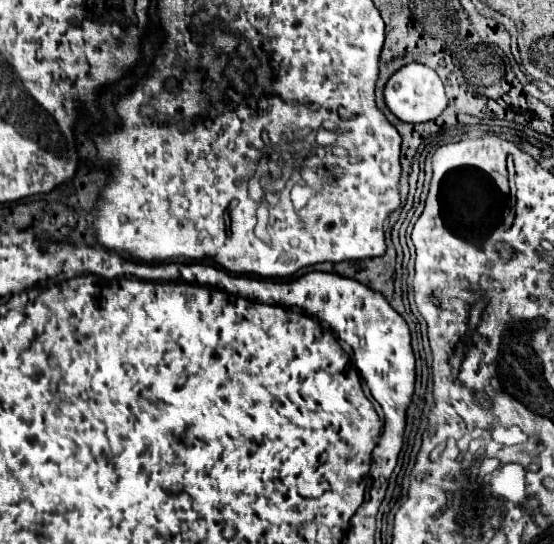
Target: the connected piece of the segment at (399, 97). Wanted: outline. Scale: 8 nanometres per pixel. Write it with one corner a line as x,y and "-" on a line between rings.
406,64
402,70
398,70
396,74
390,76
390,80
384,86
384,102
388,106
388,110
402,122
428,122
438,118
444,108
448,106
448,98
444,94
444,86
438,78
438,74
424,66
424,64

